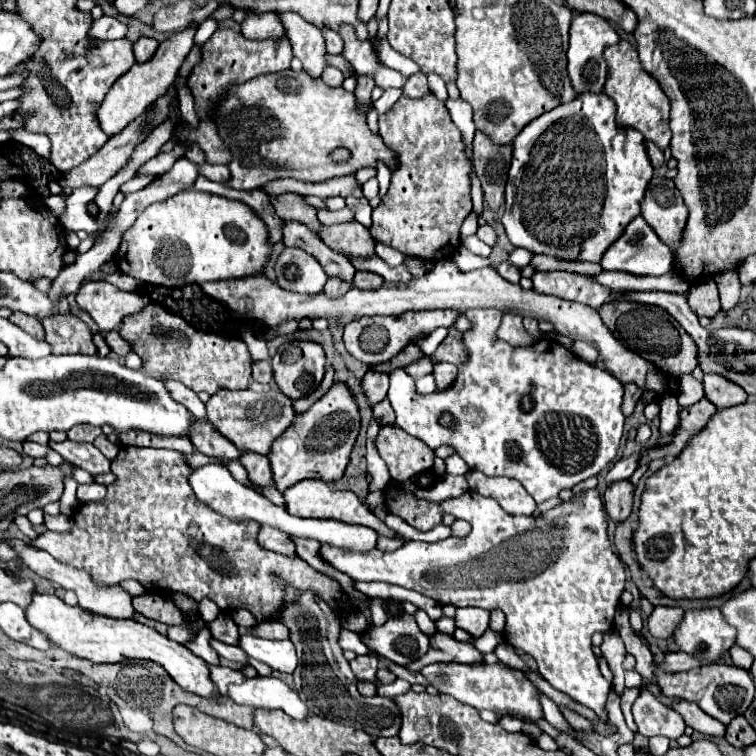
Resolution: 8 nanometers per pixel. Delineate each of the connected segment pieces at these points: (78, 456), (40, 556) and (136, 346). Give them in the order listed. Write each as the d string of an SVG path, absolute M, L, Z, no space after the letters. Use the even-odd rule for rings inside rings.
M65 440L65 442L49 442L49 448L59 452L73 466L79 466L93 476L107 472L111 464L93 444L77 444L77 442Z
M9 540L9 544L13 544L13 548L17 550L17 554L25 560L25 564L39 576L59 584L61 588L65 590L73 590L79 598L79 606L87 612L93 612L93 614L101 614L101 616L109 616L109 618L133 618L135 614L135 608L131 604L131 594L127 590L123 590L121 586L105 586L105 584L97 584L91 576L87 576L85 570L77 570L69 564L63 564L63 562L57 562L51 554L43 552L43 550L37 550L37 548L31 548L27 546L25 542L21 540Z
M147 304L143 312L127 316L119 332L143 360L143 370L157 380L179 380L193 392L207 394L249 388L251 354L241 338L193 328L181 316L175 316L157 304Z

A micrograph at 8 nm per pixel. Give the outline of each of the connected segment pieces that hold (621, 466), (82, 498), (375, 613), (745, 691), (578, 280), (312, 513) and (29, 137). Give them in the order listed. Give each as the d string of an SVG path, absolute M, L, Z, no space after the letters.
M633 452L629 458L617 460L615 466L609 470L609 474L607 474L607 478L605 478L607 484L611 484L611 482L615 482L615 480L625 480L625 478L629 478L629 476L637 470L639 460L641 460L641 452Z
M97 483L79 484L77 488L77 499L79 502L87 503L90 501L101 500L106 496L107 487Z
M373 598L369 610L371 610L371 622L373 622L375 626L383 626L383 624L389 620L389 616L387 616L387 612L383 610L379 598Z
M709 664L697 672L665 672L659 666L655 668L655 684L669 698L679 698L687 702L695 702L703 712L713 716L715 720L729 724L735 716L743 714L755 698L755 686L749 672L737 666L727 664Z
M535 272L533 290L571 302L581 302L595 310L611 296L611 290L597 284L593 278L571 272Z
M303 480L297 482L295 486L287 488L287 492L283 492L285 500L287 500L287 512L299 518L319 518L319 520L341 520L345 524L361 524L361 526L369 526L375 532L383 534L383 536L393 536L393 532L385 526L383 520L379 520L353 492L343 492L337 488L329 488L329 484L321 482L321 480Z
M25 128L13 130L13 140L21 142L21 144L27 144L29 148L37 150L43 158L49 158L49 154L51 154L51 140L43 132L27 132Z

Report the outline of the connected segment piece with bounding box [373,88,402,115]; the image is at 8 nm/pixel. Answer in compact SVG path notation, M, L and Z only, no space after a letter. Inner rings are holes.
M389 88L384 91L383 95L373 103L378 114L385 113L391 109L391 106L401 97L401 89Z

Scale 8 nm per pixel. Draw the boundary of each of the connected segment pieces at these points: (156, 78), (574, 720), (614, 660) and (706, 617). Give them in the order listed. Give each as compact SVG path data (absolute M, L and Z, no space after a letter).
M197 24L189 26L183 32L175 32L171 34L167 40L163 40L155 52L155 56L145 62L145 64L135 64L133 68L129 68L129 72L125 72L115 84L113 88L107 92L105 100L101 102L99 110L97 110L97 118L99 118L99 126L103 132L107 132L107 136L115 136L117 132L125 130L137 116L141 116L151 104L153 100L165 96L165 90L169 90L169 86L173 84L185 56L191 52L193 48L193 36L195 36Z
M559 706L559 710L561 710L561 714L565 716L565 720L575 728L575 730L583 730L583 732L589 732L589 730L593 730L593 726L591 726L591 722L587 720L587 718L583 718L581 714L577 714L577 712L573 712L571 708L561 708Z
M611 630L607 634L603 634L603 644L601 644L601 652L613 672L613 692L621 698L623 696L623 690L625 690L625 684L623 684L623 660L625 660L625 644L621 640L621 636Z
M705 608L685 612L685 618L673 638L677 640L681 652L713 662L735 646L737 630L727 624L719 608Z

